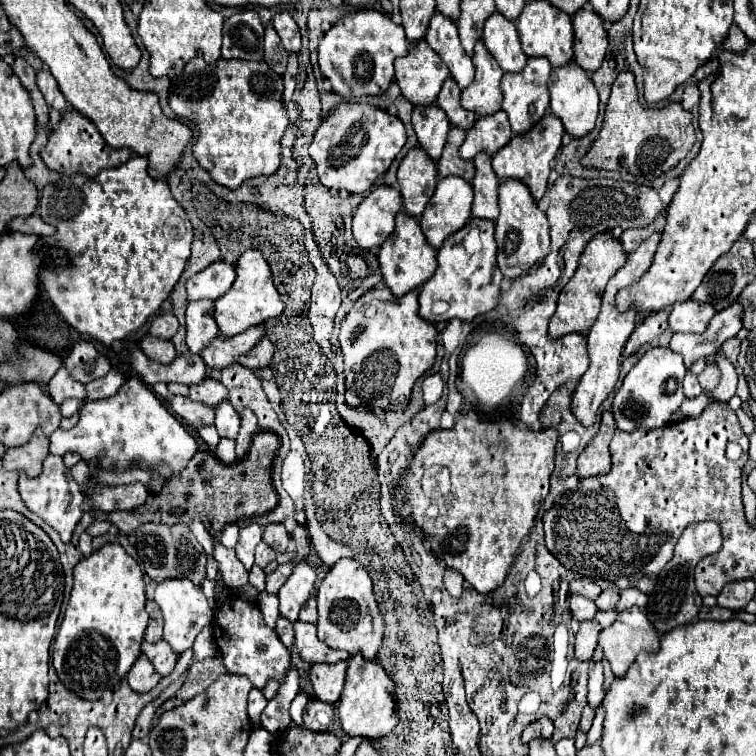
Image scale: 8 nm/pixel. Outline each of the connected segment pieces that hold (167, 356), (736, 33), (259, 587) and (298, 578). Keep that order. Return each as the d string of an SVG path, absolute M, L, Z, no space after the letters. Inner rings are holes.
M146 335L146 337L140 341L140 347L142 347L142 351L144 351L150 359L154 359L156 363L162 363L162 365L170 363L170 361L176 357L176 349L174 349L174 345L172 345L170 341L154 339L152 335Z
M732 25L730 31L728 31L728 37L724 41L724 49L728 49L728 51L744 51L746 43L748 43L748 39L742 33L742 29L738 25Z
M254 565L252 571L250 571L250 585L252 585L258 593L266 591L266 573L264 573L258 565Z
M296 563L290 579L278 591L280 597L280 615L292 623L298 619L300 609L316 593L316 573L308 563Z

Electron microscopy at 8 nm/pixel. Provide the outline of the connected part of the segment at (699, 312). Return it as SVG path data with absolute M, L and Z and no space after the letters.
M692 299L674 303L668 319L668 329L672 333L702 333L708 321L714 317L714 313L714 307Z

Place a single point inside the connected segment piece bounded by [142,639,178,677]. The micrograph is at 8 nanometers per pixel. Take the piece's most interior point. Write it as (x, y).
(161, 656)

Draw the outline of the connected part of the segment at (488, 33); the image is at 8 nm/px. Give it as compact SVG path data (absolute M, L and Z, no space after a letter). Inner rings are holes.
M498 11L486 19L482 41L504 71L510 71L510 73L522 71L522 67L528 61L528 57L520 47L520 35L518 35L516 23L508 21Z

